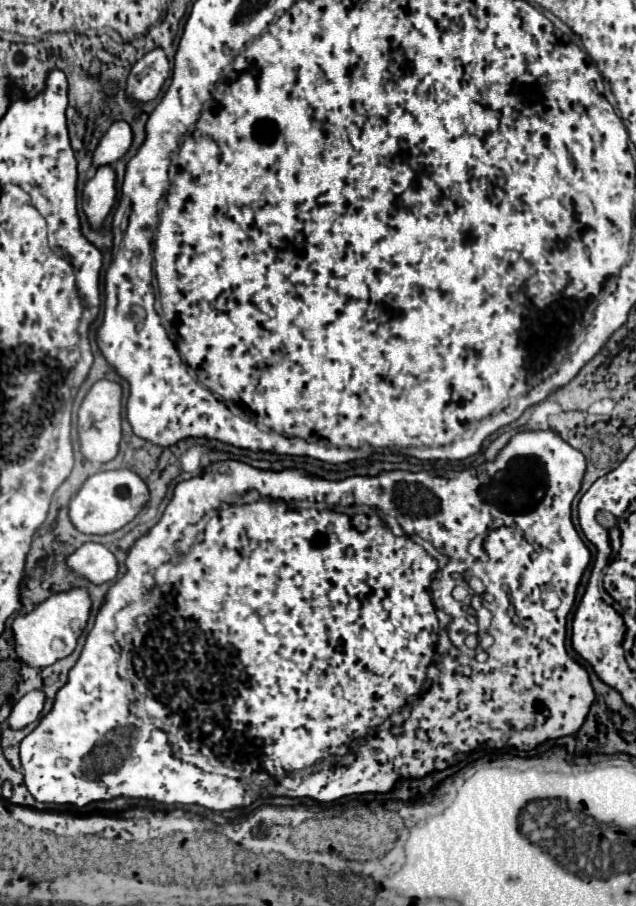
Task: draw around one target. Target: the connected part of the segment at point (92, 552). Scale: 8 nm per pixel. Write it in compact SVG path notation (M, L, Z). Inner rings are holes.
M88 542L80 546L70 558L68 566L72 568L74 574L88 578L94 584L104 584L116 578L118 574L118 562L114 554L96 542Z

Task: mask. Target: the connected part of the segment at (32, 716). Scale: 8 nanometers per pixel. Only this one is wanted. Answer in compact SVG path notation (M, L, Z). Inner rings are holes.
M32 690L28 692L14 708L12 708L12 714L10 714L10 728L14 730L20 730L32 722L36 722L40 718L40 712L44 708L44 702L46 702L46 694L42 690Z

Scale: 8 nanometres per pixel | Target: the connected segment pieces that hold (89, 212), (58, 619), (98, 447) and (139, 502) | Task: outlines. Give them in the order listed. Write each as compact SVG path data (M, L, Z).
M110 164L98 166L96 174L86 182L82 192L82 208L90 220L90 226L96 228L108 216L116 202L116 172Z
M70 588L66 592L50 596L46 602L38 604L26 616L18 616L12 624L18 656L26 664L36 666L36 668L52 666L56 660L66 658L76 648L76 642L88 624L90 610L92 610L92 598L90 598L88 590L86 588Z
M100 380L96 382L90 392L86 394L80 410L78 410L78 434L80 434L80 446L82 454L96 462L110 462L118 454L118 444L122 438L120 428L120 412L122 412L122 386L112 380Z
M132 470L98 472L90 476L70 502L70 520L84 534L112 534L126 526L148 504L146 482Z

